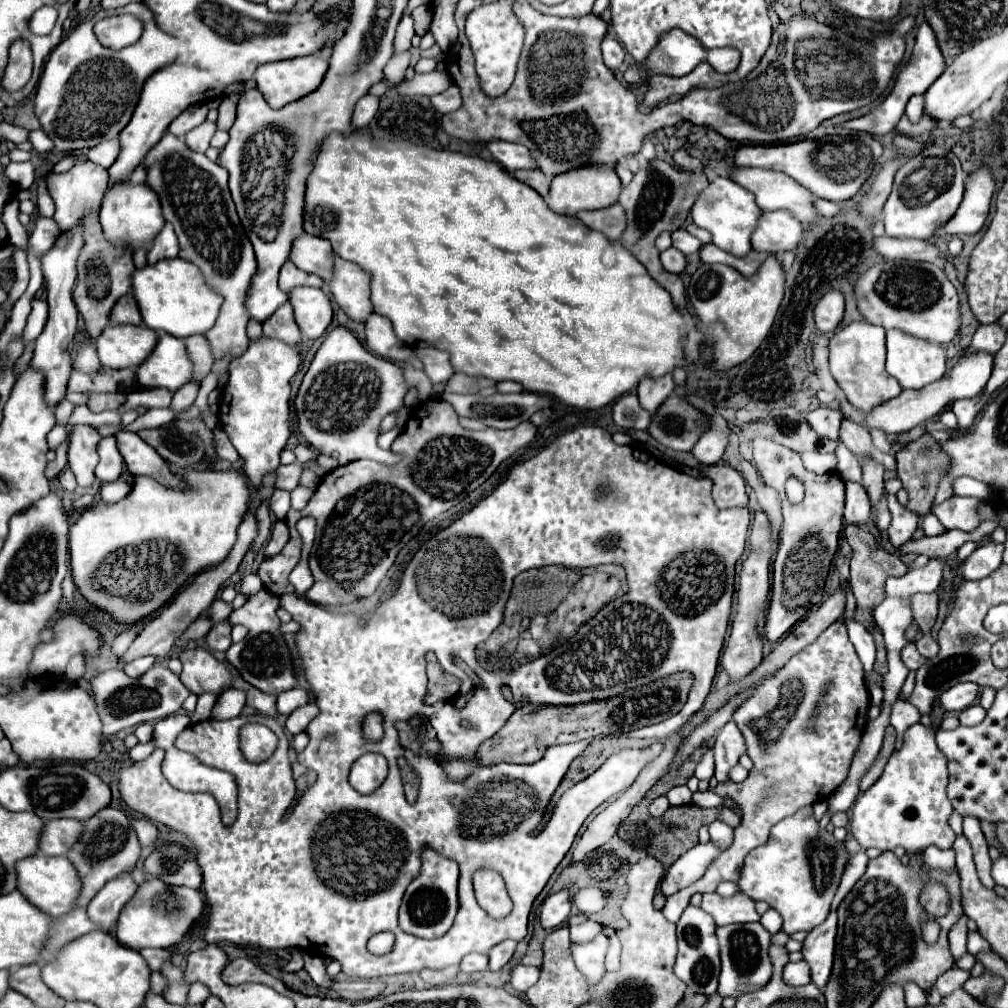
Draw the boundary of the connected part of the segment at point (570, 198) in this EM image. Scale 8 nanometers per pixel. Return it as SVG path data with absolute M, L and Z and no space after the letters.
M581 167L581 169L571 169L567 173L553 177L547 205L551 207L551 211L555 211L559 215L571 215L573 217L573 215L577 215L577 211L605 209L607 205L611 205L619 199L619 193L621 193L621 183L619 183L619 177L613 169Z

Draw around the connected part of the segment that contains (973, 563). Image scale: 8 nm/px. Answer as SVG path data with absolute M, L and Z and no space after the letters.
M989 543L971 553L963 563L955 565L961 569L963 579L981 579L1001 565L1001 555L1003 555L1003 543Z

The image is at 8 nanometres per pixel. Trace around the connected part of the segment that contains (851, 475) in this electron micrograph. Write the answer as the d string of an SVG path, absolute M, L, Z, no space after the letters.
M839 441L837 443L837 449L835 449L835 455L839 459L839 465L837 465L837 473L847 481L861 481L861 465L859 465L859 459Z

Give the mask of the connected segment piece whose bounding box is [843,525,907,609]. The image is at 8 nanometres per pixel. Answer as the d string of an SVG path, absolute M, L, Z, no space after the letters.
M845 525L843 529L849 545L853 547L853 559L851 559L851 587L855 593L855 599L859 603L859 607L863 609L875 609L875 605L879 605L885 599L885 581L887 577L901 577L907 573L907 565L891 553L885 553L881 547L877 547L873 535L857 525Z

